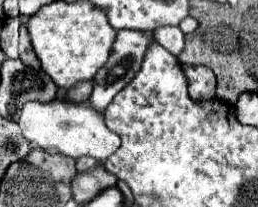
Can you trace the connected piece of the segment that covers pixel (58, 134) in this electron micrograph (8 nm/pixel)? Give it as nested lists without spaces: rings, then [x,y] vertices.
[[[51,100],[51,102],[27,102],[21,108],[19,126],[23,136],[33,144],[47,152],[59,152],[71,158],[91,156],[99,162],[105,162],[119,146],[121,138],[109,130],[103,122],[103,114],[99,114],[87,102],[67,102],[67,100]]]

